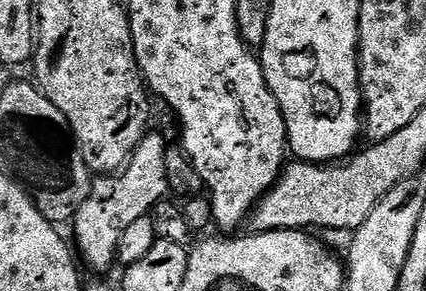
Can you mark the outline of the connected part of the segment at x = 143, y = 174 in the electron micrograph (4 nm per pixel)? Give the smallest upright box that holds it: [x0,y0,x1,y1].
[71,132,171,270]

